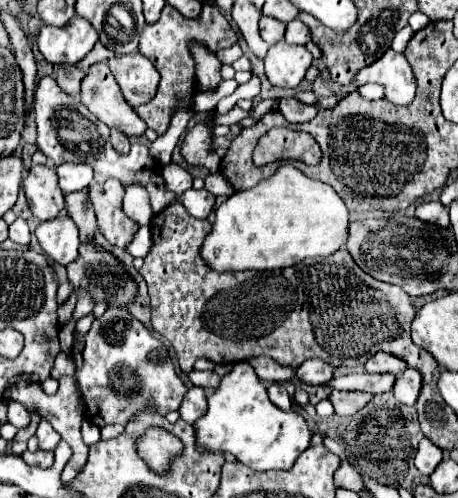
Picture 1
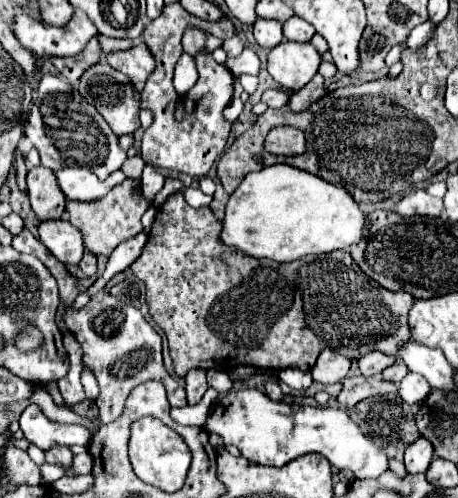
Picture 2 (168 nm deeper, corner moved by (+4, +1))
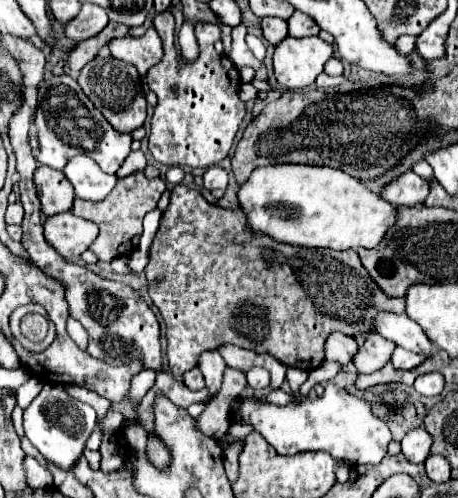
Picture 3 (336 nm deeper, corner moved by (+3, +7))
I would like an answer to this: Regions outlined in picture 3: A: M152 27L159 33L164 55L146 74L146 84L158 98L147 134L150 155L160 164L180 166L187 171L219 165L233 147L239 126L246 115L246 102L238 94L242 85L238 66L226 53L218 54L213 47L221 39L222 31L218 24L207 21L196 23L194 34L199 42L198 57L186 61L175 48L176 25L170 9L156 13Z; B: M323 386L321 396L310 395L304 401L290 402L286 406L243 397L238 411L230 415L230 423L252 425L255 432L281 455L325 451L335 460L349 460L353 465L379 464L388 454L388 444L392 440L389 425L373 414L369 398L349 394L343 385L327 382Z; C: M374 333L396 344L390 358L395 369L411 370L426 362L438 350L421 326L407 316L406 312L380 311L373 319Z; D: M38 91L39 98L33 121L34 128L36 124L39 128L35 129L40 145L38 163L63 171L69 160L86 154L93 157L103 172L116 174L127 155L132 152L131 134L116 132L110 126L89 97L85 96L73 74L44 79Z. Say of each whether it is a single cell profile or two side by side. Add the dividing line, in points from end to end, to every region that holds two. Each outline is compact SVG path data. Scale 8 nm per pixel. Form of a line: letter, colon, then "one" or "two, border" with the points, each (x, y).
A: one
B: one
C: two, border (396, 347), (401, 346), (411, 351), (421, 352), (427, 357)
D: one

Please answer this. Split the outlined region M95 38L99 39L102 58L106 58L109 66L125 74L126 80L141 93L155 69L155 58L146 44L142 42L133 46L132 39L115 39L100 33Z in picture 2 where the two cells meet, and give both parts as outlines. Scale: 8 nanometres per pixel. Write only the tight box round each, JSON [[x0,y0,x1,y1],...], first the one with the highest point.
[[95,33,133,58],[106,42,155,93]]

